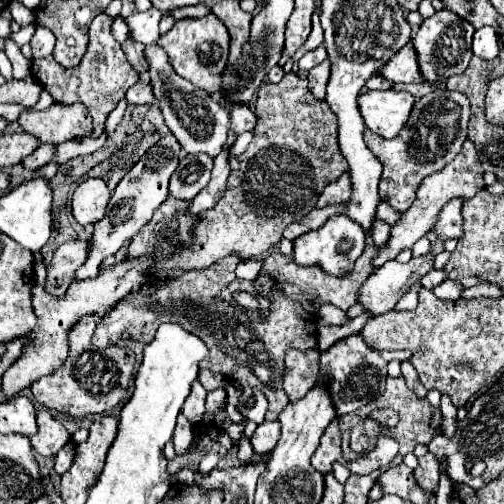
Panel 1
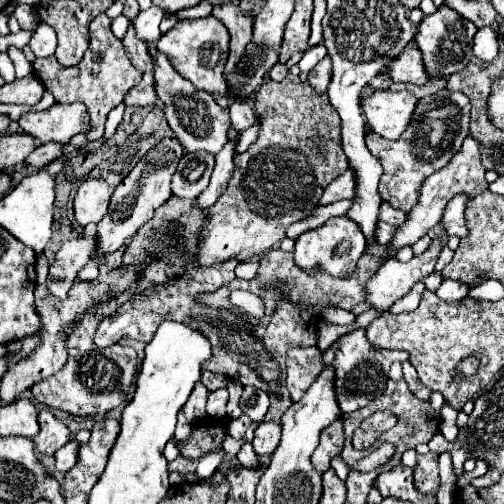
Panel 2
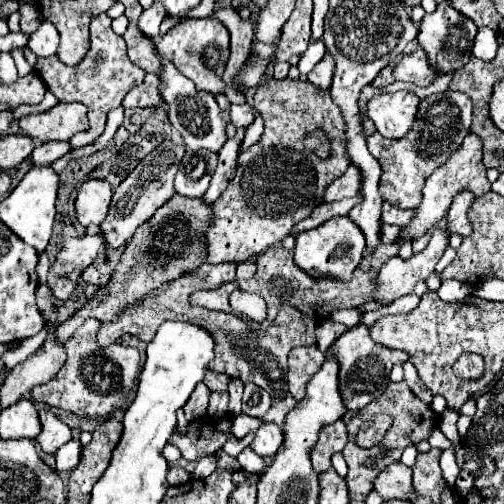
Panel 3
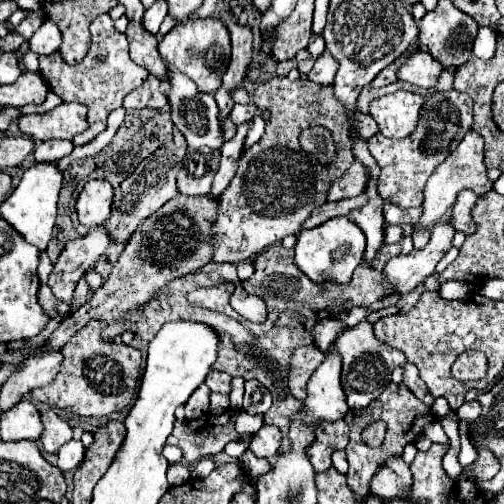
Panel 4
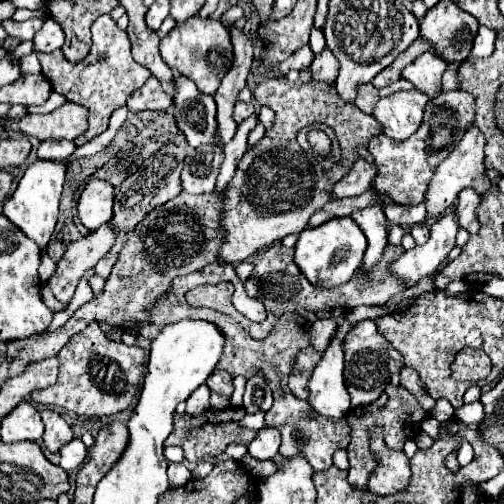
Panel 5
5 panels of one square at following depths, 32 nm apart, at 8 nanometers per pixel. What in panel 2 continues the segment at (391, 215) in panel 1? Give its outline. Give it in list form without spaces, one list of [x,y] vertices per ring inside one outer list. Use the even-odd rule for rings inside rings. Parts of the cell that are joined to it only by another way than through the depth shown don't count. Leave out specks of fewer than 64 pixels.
[[[382,202],[382,206],[380,206],[380,220],[388,222],[392,226],[400,226],[400,224],[404,224],[408,220],[408,212],[396,210],[388,202]]]

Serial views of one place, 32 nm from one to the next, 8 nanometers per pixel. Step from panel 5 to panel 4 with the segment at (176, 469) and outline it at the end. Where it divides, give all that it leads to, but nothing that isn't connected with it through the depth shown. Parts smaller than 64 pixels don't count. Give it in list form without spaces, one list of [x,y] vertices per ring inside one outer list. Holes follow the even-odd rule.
[[[170,464],[170,486],[182,486],[190,480],[190,470],[184,464]]]

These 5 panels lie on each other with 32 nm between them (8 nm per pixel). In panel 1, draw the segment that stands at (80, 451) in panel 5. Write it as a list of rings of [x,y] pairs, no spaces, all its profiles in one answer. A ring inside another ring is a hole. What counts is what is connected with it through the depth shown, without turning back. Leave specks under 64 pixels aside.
[[[68,442],[68,444],[56,454],[56,466],[54,466],[54,470],[56,470],[58,474],[64,474],[64,472],[72,466],[74,456],[76,456],[76,444],[74,444],[74,442]]]

